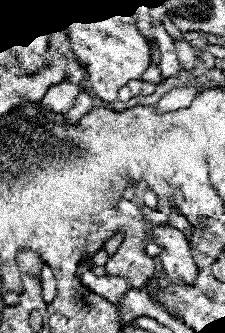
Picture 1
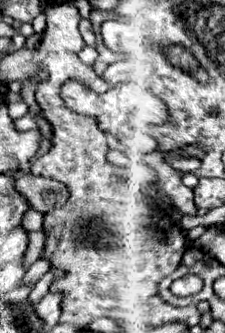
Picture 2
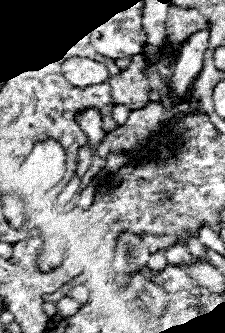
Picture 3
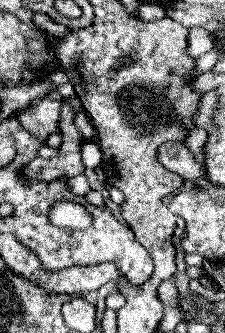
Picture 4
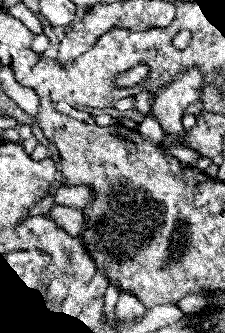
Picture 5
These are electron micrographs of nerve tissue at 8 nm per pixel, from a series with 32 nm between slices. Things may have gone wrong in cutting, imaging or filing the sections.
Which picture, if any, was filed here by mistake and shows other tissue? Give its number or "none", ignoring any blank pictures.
none

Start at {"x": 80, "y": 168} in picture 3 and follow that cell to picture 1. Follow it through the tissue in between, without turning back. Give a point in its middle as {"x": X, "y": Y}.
{"x": 179, "y": 220}

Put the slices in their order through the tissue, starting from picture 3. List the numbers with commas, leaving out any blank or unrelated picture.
3, 2, 4, 5, 1

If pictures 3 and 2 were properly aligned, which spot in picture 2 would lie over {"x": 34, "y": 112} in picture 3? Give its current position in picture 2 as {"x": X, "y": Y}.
{"x": 199, "y": 112}

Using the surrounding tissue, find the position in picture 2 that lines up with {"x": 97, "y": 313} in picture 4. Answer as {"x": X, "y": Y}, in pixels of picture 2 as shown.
{"x": 102, "y": 40}

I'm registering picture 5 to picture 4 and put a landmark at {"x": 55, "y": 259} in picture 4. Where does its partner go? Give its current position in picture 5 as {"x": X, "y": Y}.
{"x": 114, "y": 38}

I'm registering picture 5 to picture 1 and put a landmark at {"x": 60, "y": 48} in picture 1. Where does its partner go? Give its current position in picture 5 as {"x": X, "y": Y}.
{"x": 19, "y": 236}

